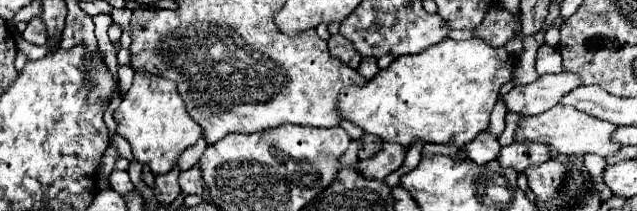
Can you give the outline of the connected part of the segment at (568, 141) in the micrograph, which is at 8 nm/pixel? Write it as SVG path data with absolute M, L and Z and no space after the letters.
M554 105L552 109L544 111L542 115L534 115L534 117L522 117L518 123L518 129L514 131L514 141L534 141L534 143L544 143L554 147L558 153L562 155L586 155L586 153L594 153L594 155L602 155L602 157L610 157L614 155L620 145L610 141L612 131L616 129L614 123L590 117L582 111L576 111L574 107L564 107L564 105Z

